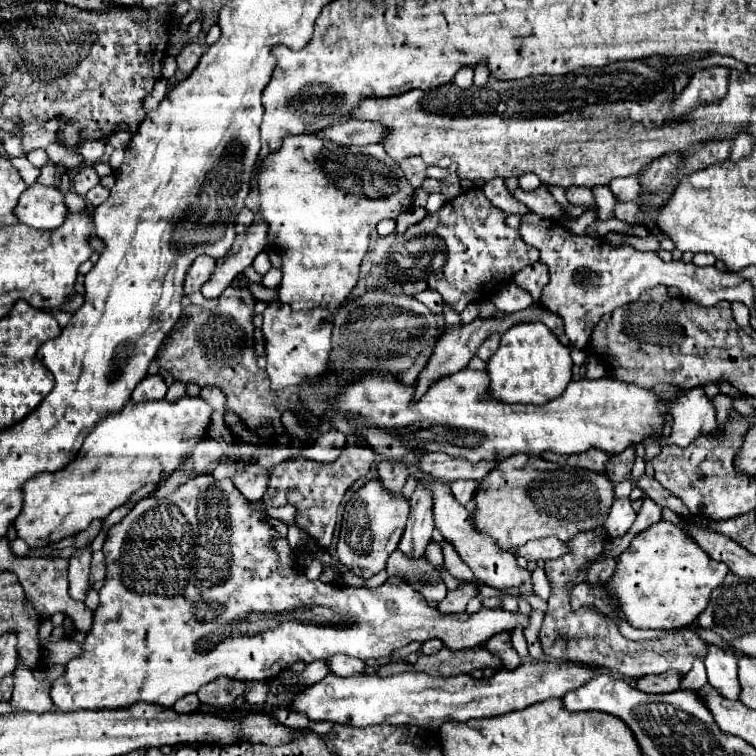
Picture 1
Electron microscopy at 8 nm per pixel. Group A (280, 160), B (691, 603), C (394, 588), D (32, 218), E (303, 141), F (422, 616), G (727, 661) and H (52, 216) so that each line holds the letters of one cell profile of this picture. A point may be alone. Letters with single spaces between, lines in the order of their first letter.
A E
B
C F
D H
G

